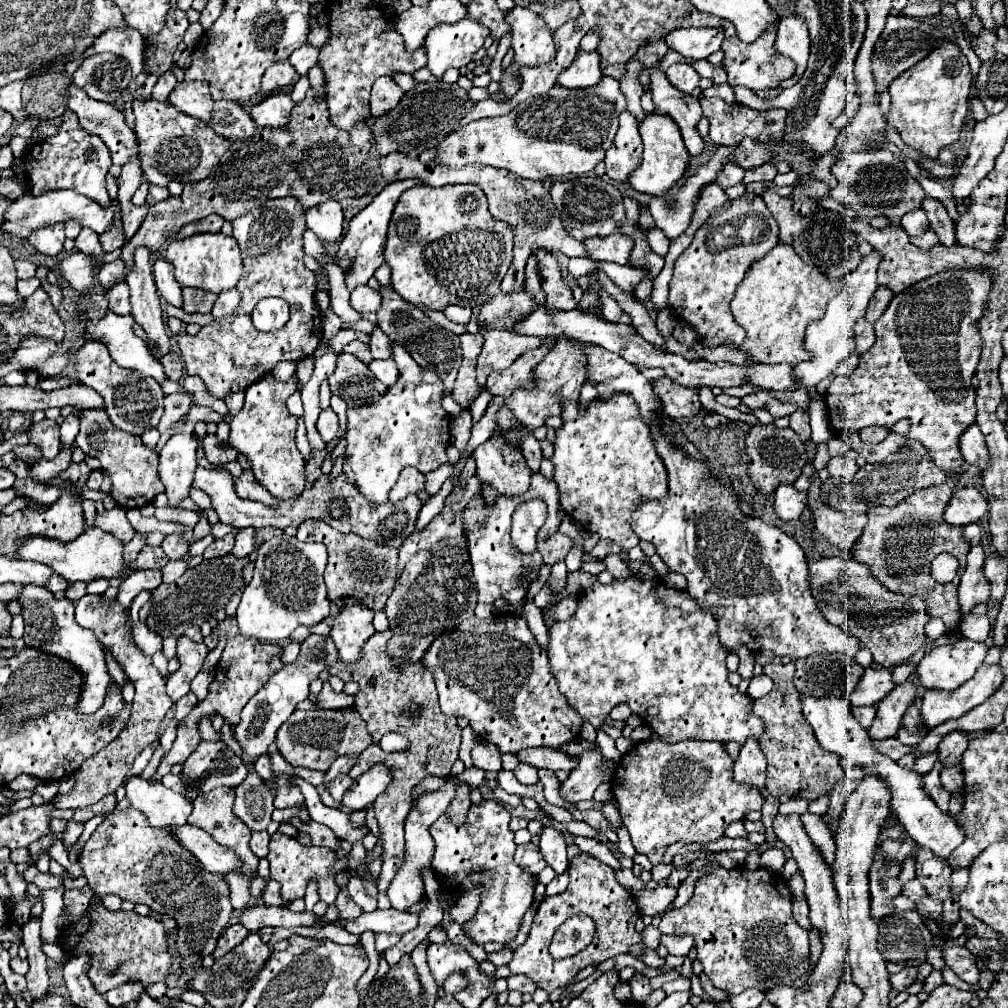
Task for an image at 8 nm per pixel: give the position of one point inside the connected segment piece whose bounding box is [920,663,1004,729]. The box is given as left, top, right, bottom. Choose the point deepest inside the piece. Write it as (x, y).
(936, 707)

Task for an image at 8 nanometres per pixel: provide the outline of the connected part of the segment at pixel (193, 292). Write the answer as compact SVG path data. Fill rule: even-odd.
M182 289L182 309L188 313L210 313L218 295L204 289Z

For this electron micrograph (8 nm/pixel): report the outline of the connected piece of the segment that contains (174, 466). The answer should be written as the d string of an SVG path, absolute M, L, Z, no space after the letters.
M190 405L188 413L184 415L184 423L178 427L178 431L168 439L168 443L162 447L160 451L160 467L158 467L158 475L160 475L160 481L164 483L166 487L166 495L170 499L170 507L180 507L180 499L188 497L188 489L192 487L192 473L196 469L196 447L198 443L192 439L194 435L194 423L198 421L212 421L212 423L218 423L222 421L224 417L218 415L216 411L212 409L206 409L206 407L198 407L198 405Z

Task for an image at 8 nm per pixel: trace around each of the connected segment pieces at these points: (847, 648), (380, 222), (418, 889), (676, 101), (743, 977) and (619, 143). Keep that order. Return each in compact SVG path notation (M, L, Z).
M658 423L652 429L652 437L656 441L656 451L668 469L670 489L664 499L638 505L632 513L632 529L640 539L650 541L656 547L656 553L670 567L670 571L688 579L688 593L704 609L710 609L718 617L722 645L736 651L736 647L744 643L750 651L770 649L778 657L790 655L794 659L834 651L856 655L860 649L858 637L828 623L818 613L808 581L808 559L804 557L800 545L778 527L764 523L762 519L744 517L738 509L734 493L714 481L706 481L708 469L696 461L688 461L678 449L674 449L670 439L660 431Z
M406 179L406 181L396 181L396 183L386 185L386 187L382 189L382 193L378 193L378 195L374 197L374 201L372 201L366 209L362 209L358 215L354 215L354 217L350 219L348 233L344 235L344 239L342 239L342 243L340 243L340 249L338 249L336 257L334 257L336 261L340 261L340 259L350 259L350 267L344 271L348 291L356 289L358 285L368 283L368 279L374 275L374 271L384 263L382 251L384 251L384 245L386 245L386 229L388 229L390 215L392 215L392 211L394 211L394 205L396 205L398 197L400 197L406 189L410 189L410 187L414 187L414 185L420 185L420 181L416 181L416 179Z
M472 767L472 769L466 769L462 775L458 777L450 777L448 785L436 793L424 793L420 797L420 801L410 809L408 817L406 817L406 853L404 853L404 865L400 865L400 869L396 871L396 877L392 879L390 887L388 887L388 897L390 897L390 903L394 909L398 911L410 911L412 905L416 905L418 901L424 899L424 879L422 879L422 873L426 869L430 869L430 861L432 861L432 853L434 853L434 841L432 841L432 835L430 835L430 825L444 813L444 809L448 807L450 799L454 797L454 785L456 781L462 781L462 783L468 783L470 787L480 787L484 783L484 771L478 769L478 767Z
M654 69L650 77L652 77L650 89L652 89L656 113L670 115L680 127L680 133L690 157L700 157L704 153L704 139L696 129L696 123L702 117L700 99L672 87L670 81L666 81L666 75L658 69Z
M718 867L712 873L702 875L696 881L692 899L676 911L666 911L658 925L660 933L668 935L690 935L698 949L698 959L704 965L704 973L716 989L724 989L730 995L742 993L744 989L756 987L770 991L776 985L792 987L794 981L804 977L810 969L810 947L808 931L802 929L792 917L792 893L780 873L768 869L748 871L744 867L724 869Z
M630 111L620 113L618 123L620 125L618 125L614 143L604 157L606 175L616 181L628 181L630 173L640 163L642 141L640 141L640 133L638 133L638 121L636 121L636 117L632 117Z

